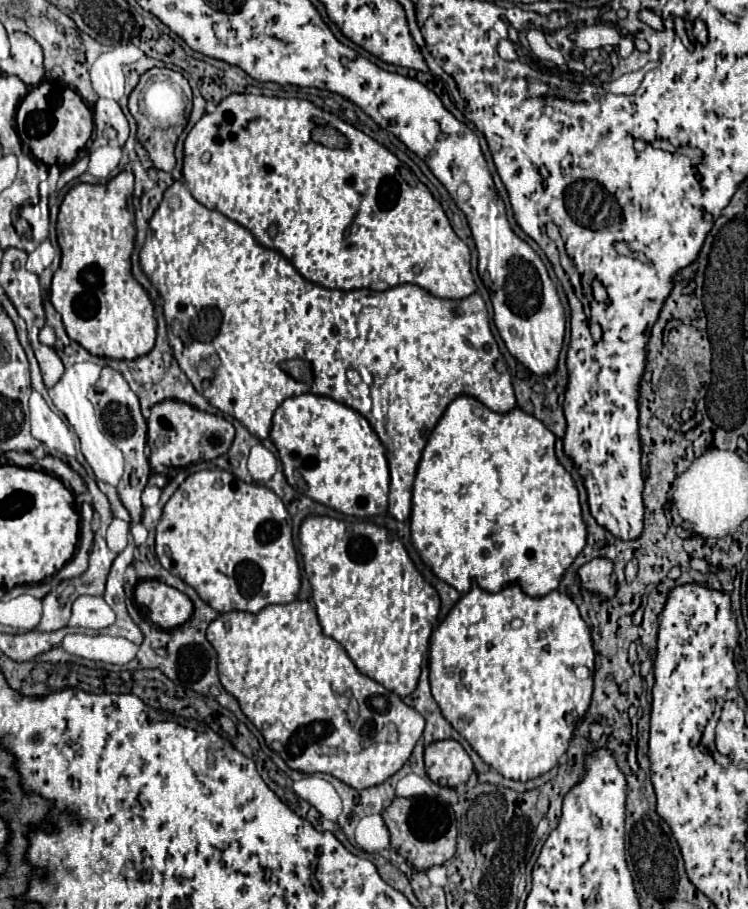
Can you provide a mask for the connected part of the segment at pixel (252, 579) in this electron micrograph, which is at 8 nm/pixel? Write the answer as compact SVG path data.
M204 469L188 475L164 505L156 527L156 555L166 571L194 587L200 599L218 613L258 613L266 605L294 601L300 591L300 567L292 545L290 523L290 513L272 489L258 483L244 483L224 469Z

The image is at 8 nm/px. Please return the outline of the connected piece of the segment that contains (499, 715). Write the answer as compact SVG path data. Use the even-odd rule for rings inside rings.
M518 585L504 587L498 593L474 587L456 601L432 633L428 669L432 695L442 715L472 745L482 761L506 779L528 781L548 773L558 763L558 757L568 749L576 723L588 711L594 649L590 629L568 595L550 591L544 597L532 597ZM578 667L586 667L590 675L578 677Z

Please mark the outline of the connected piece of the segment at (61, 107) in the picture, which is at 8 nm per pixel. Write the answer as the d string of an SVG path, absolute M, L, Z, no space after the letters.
M44 79L38 87L32 87L16 113L16 131L22 145L28 147L38 161L46 165L58 165L60 169L68 167L78 157L78 151L90 139L92 129L94 123L90 109L84 105L80 95L62 81Z

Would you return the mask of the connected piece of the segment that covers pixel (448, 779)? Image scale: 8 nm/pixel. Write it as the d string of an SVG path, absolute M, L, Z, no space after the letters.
M454 739L430 743L424 751L428 777L442 787L456 787L466 783L472 773L472 759L464 747Z

